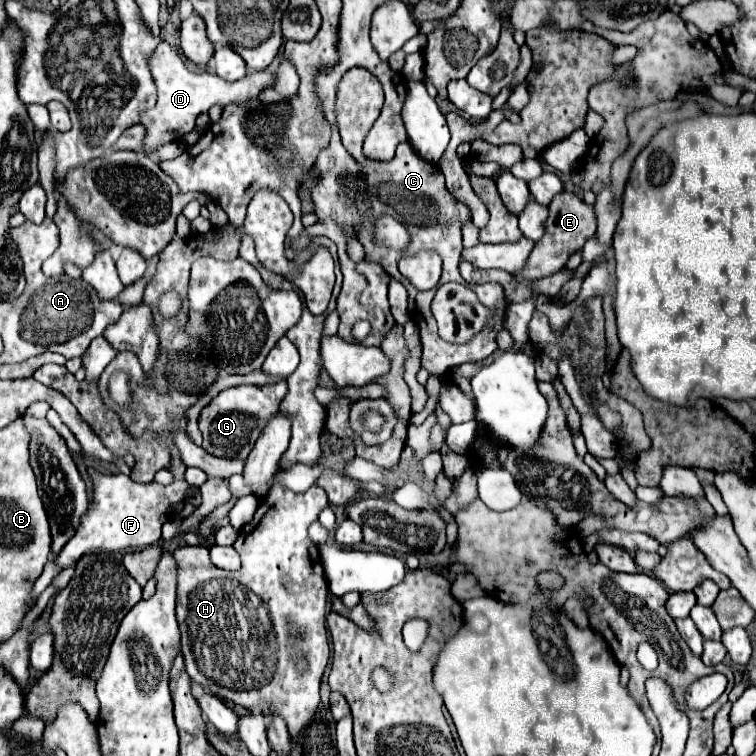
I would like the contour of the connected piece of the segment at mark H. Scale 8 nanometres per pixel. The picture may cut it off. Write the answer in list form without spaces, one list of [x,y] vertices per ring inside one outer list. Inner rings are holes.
[[[275,485],[269,495],[259,503],[259,509],[253,517],[253,521],[241,529],[241,533],[233,547],[239,553],[241,559],[241,569],[239,569],[239,575],[233,575],[233,573],[227,573],[227,571],[221,571],[221,569],[215,569],[215,565],[211,563],[209,559],[209,549],[207,547],[177,547],[175,549],[175,559],[177,559],[177,565],[179,565],[179,577],[177,577],[177,621],[179,621],[179,629],[181,629],[181,651],[183,651],[183,657],[185,657],[185,669],[189,673],[189,677],[193,679],[193,673],[195,671],[201,671],[201,675],[205,677],[205,683],[211,687],[211,693],[217,695],[219,699],[223,701],[231,701],[235,705],[241,705],[249,711],[255,711],[255,713],[269,713],[269,711],[275,711],[279,713],[285,723],[287,723],[287,729],[293,737],[297,737],[297,733],[313,719],[315,711],[317,711],[317,705],[319,705],[319,683],[321,683],[321,675],[329,663],[329,643],[327,643],[327,631],[325,631],[325,615],[327,615],[327,600],[328,600],[328,585],[324,574],[324,569],[319,561],[318,547],[309,539],[307,535],[307,529],[309,525],[319,517],[321,509],[327,507],[327,495],[321,487],[312,485],[305,491],[305,493],[293,493],[289,489],[283,489],[279,485]],[[291,649],[297,649],[307,661],[309,661],[309,671],[299,675],[295,671],[295,663],[291,661]]]

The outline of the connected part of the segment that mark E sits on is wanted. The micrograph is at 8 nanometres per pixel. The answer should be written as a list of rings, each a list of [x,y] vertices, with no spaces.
[[[569,191],[557,193],[549,205],[545,235],[541,241],[535,243],[535,249],[531,251],[529,261],[525,265],[525,271],[517,273],[515,279],[541,279],[541,277],[549,277],[549,275],[565,269],[567,259],[573,253],[577,253],[585,245],[587,239],[591,239],[595,235],[595,229],[597,229],[595,207],[581,201],[575,193],[569,193]]]

